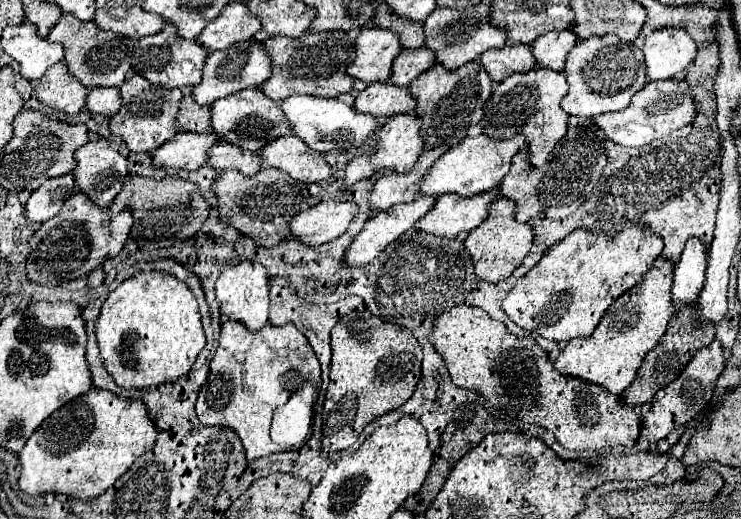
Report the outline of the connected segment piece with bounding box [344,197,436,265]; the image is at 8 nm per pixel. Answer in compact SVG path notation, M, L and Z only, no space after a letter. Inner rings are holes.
M418 197L404 205L394 205L384 213L376 213L364 225L364 229L354 237L352 245L346 251L346 265L366 265L370 263L388 243L404 235L408 229L428 213L436 197Z

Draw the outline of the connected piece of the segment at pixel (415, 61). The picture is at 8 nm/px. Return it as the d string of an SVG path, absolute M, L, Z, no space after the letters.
M428 47L420 49L404 49L400 55L394 59L392 65L392 77L390 83L406 87L410 81L414 81L420 73L430 69L436 61L436 53L432 53Z

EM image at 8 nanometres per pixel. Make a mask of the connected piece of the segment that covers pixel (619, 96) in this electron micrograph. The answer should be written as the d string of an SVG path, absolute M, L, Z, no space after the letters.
M616 35L590 37L580 41L566 59L566 79L570 85L568 95L562 101L562 109L568 115L594 117L608 111L622 111L630 105L632 97L648 85L644 69L644 53L634 43L622 41Z

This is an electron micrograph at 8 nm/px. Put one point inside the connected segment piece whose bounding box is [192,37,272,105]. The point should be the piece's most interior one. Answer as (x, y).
(246, 65)

